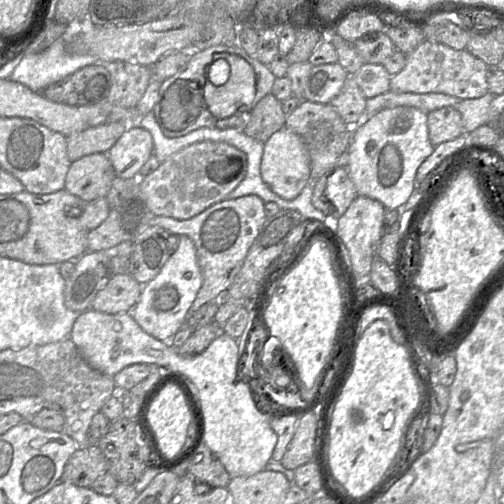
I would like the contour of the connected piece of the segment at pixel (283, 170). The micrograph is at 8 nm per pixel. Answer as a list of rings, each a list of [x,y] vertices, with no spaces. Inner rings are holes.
[[[287,128],[274,133],[264,144],[261,162],[261,176],[263,181],[278,196],[286,200],[295,199],[310,183],[310,158],[301,138]]]

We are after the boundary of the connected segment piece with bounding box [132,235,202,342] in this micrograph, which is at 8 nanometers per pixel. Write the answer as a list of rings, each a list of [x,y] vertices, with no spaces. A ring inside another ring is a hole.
[[[179,236],[176,250],[158,275],[143,285],[140,297],[132,309],[132,316],[146,333],[163,342],[170,342],[186,323],[189,309],[201,286],[202,274],[197,260],[196,247],[188,236]]]

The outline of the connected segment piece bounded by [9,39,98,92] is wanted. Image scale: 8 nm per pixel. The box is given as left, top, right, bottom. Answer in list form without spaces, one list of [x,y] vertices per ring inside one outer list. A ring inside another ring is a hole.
[[[57,39],[42,52],[25,56],[14,68],[9,79],[35,92],[41,92],[47,86],[97,62],[95,56],[67,52],[64,42]]]

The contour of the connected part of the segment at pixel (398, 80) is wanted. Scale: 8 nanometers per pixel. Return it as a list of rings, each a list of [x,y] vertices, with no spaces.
[[[424,40],[406,55],[404,68],[391,77],[390,91],[395,93],[441,93],[461,99],[480,98],[489,93],[488,65],[466,49],[455,50],[438,42]]]

